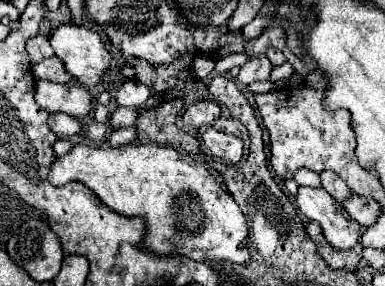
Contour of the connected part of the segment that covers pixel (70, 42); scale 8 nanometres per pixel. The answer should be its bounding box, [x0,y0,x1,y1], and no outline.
[50,22,112,86]

